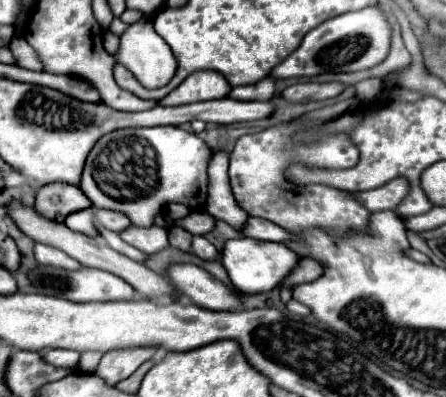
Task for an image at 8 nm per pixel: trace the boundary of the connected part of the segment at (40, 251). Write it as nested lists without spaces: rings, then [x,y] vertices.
[[[35,244],[35,260],[39,266],[57,266],[63,270],[79,270],[79,262],[69,258],[63,250],[57,250],[55,246],[45,246],[45,244]]]

